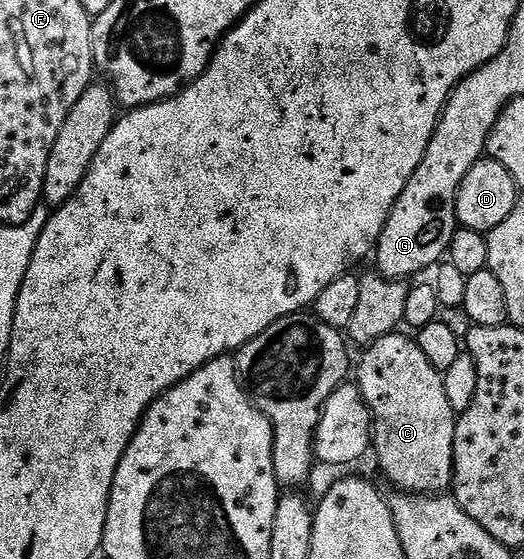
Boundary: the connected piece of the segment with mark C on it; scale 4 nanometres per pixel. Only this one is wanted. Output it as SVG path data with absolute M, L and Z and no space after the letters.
M396 331L385 335L381 339L377 339L372 345L366 346L362 350L363 358L357 361L357 369L359 365L359 378L357 384L361 395L365 399L365 403L371 412L371 443L373 446L373 457L379 460L379 469L391 481L399 484L398 488L403 491L413 493L425 493L428 495L439 495L444 491L451 489L451 476L453 475L453 435L455 434L455 423L457 414L453 411L453 407L449 407L449 398L445 395L445 383L440 370L433 367L433 363L429 363L429 359L425 359L425 351L421 351L418 340L414 336L408 335L403 331Z

